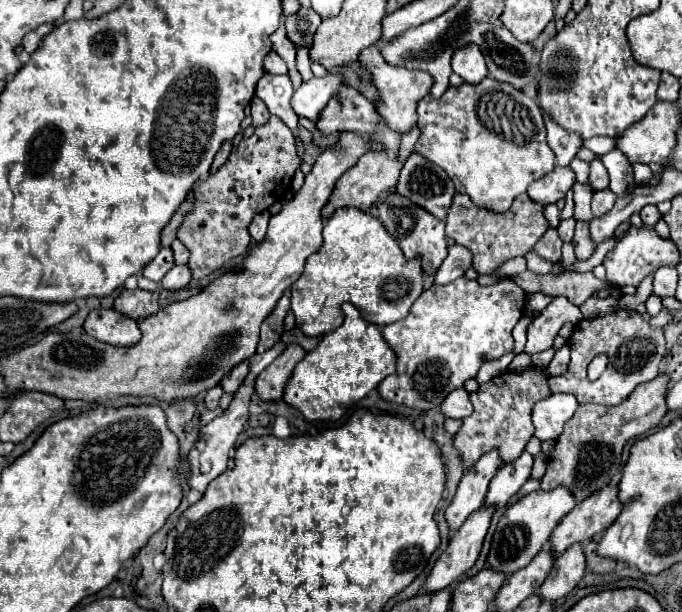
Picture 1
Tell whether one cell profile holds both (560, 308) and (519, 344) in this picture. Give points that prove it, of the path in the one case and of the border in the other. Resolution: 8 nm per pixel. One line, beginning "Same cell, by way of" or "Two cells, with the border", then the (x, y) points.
Two cells, with the border (525, 351), (527, 342), (527, 329), (530, 325), (530, 322), (534, 320), (535, 317)

